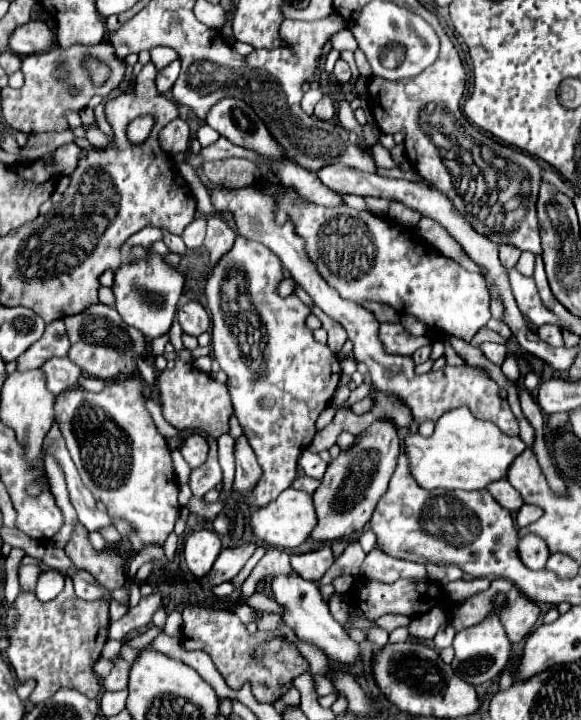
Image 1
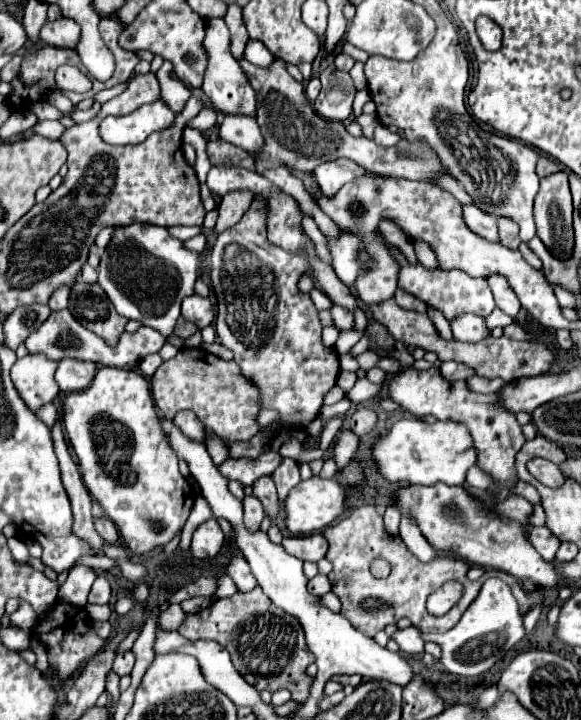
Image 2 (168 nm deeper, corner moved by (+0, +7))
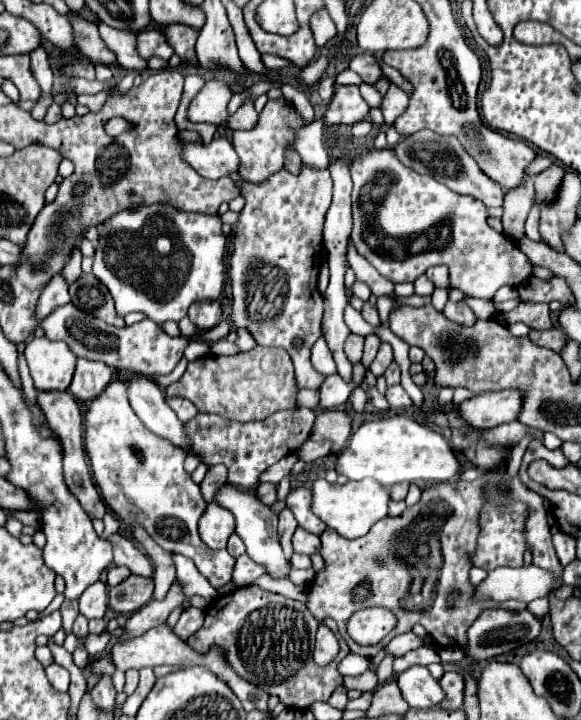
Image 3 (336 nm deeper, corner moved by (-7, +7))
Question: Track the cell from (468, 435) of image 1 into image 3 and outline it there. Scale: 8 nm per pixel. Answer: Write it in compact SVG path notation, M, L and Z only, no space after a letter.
M393 416L359 426L357 432L351 436L347 448L339 454L335 470L349 480L365 480L369 476L381 486L391 488L399 482L433 484L453 480L461 474L461 462L439 432L421 426L411 418Z

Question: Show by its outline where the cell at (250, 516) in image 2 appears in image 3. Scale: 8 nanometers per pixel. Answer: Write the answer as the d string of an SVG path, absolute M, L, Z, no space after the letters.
M269 482L261 484L261 486L257 488L257 498L259 498L265 506L275 504L275 502L277 502L277 490L275 490L275 484L269 484Z

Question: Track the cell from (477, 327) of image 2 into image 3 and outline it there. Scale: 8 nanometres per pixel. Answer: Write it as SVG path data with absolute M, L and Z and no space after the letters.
M447 302L445 306L445 312L443 312L449 320L453 320L455 324L461 324L461 326L473 326L475 320L479 320L477 316L473 316L473 310L465 304L465 302Z

